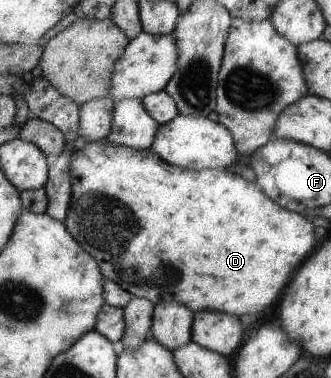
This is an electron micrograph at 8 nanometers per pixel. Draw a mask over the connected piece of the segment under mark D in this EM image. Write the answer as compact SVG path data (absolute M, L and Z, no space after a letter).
M78 138L76 148L70 155L68 175L70 175L70 205L68 205L63 224L67 226L71 236L79 245L95 258L104 278L118 285L120 289L128 291L130 295L147 299L153 303L176 301L180 305L188 306L188 309L193 312L216 309L217 312L224 311L234 317L254 315L254 313L262 311L264 307L268 307L274 299L278 299L282 287L290 281L294 269L300 267L300 263L314 251L312 225L306 223L300 215L296 215L296 212L286 210L283 206L273 202L259 186L254 182L244 180L240 174L231 174L223 169L202 169L200 171L178 169L168 165L160 157L156 157L156 153L152 153L150 148L130 149L130 147L108 145L108 141L104 141L104 139L85 141Z

